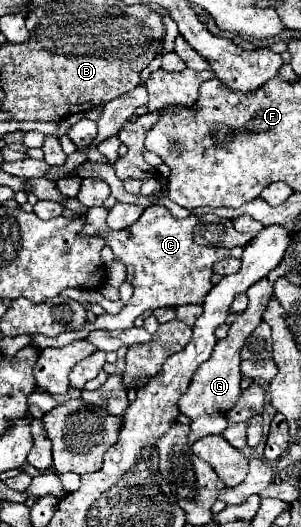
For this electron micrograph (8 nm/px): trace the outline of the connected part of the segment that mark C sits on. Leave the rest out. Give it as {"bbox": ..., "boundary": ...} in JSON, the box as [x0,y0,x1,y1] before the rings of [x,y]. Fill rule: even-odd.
{"bbox":[31,206,228,349],"boundary":[[[148,206],[144,214],[128,228],[124,230],[110,230],[106,224],[108,210],[106,208],[90,208],[86,214],[86,226],[84,234],[88,236],[100,236],[106,240],[106,244],[112,248],[114,256],[122,260],[128,268],[128,282],[134,286],[134,294],[130,302],[124,306],[120,314],[102,314],[98,322],[86,322],[80,330],[64,332],[57,337],[48,337],[43,334],[31,335],[33,345],[39,349],[47,347],[60,348],[71,344],[76,340],[83,340],[92,330],[126,330],[134,326],[134,320],[142,316],[148,308],[160,308],[170,306],[178,308],[184,304],[202,304],[204,296],[212,288],[212,264],[216,260],[228,258],[228,248],[216,248],[216,246],[200,246],[194,242],[194,226],[198,218],[192,214],[184,220],[176,220],[168,208],[164,206]]]}

